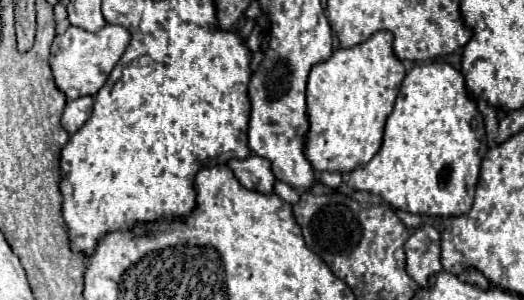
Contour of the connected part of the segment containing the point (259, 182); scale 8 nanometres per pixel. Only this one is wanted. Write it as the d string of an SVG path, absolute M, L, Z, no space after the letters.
M250 155L248 159L230 159L228 167L234 171L236 179L252 191L262 191L262 195L274 193L276 177L270 171L270 161L258 155Z

